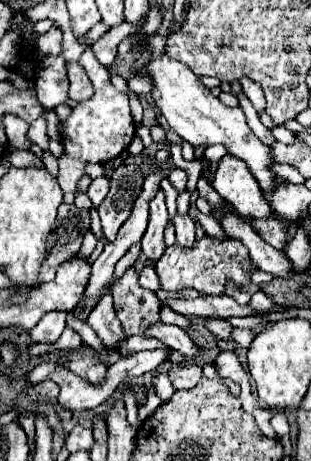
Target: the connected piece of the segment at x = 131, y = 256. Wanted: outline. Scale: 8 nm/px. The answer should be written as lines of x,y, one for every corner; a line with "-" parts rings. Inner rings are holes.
135,243
135,247
129,249
129,251
125,253
125,257
115,265
115,281
117,281
117,279
119,279
131,265
135,265
139,253
141,253
141,243

